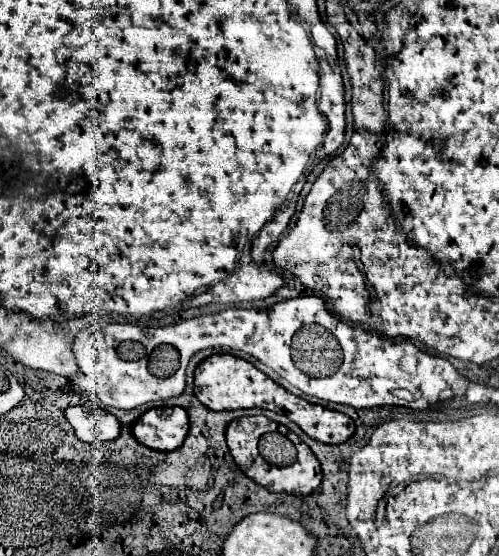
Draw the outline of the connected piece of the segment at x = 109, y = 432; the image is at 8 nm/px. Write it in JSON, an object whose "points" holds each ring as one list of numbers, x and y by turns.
{"points":[[76,405,76,407,68,407,64,415,74,427,80,441,104,443,104,441,114,441,120,437,120,421,112,413]]}

